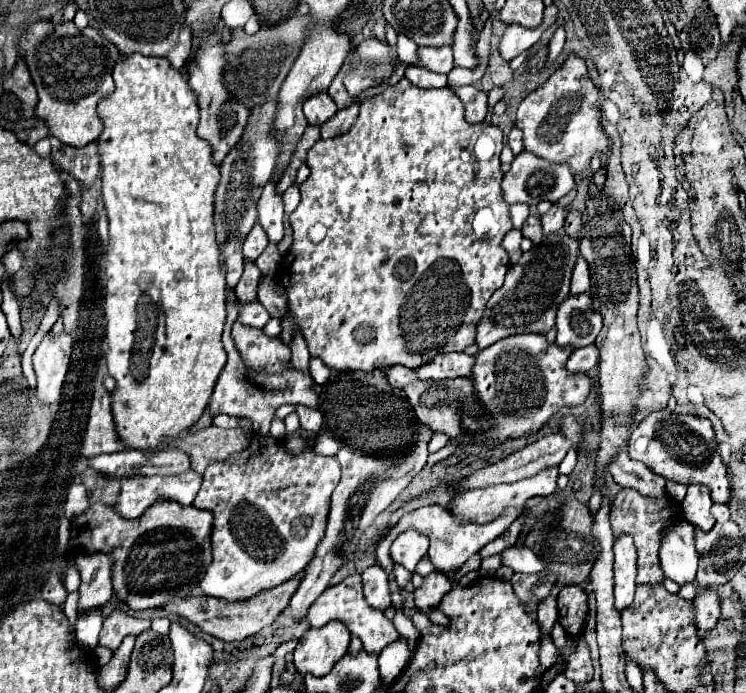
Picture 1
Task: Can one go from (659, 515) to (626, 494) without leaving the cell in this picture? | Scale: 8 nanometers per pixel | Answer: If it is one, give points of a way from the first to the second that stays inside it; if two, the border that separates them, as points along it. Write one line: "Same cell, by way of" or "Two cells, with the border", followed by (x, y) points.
Same cell, by way of (647, 520), (637, 501)

